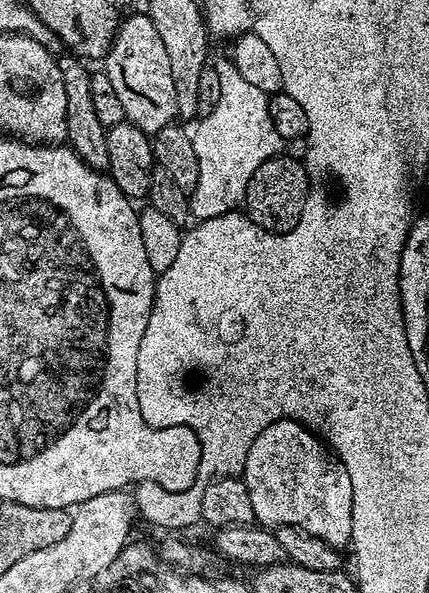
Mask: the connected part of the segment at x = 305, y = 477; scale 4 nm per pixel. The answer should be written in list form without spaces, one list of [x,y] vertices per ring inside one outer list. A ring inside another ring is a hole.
[[[295,419],[275,421],[257,433],[253,445],[249,445],[241,478],[247,486],[256,524],[267,529],[293,527],[331,549],[346,548],[350,544],[353,529],[353,485],[349,485],[349,475],[339,460],[329,454],[328,448]]]

